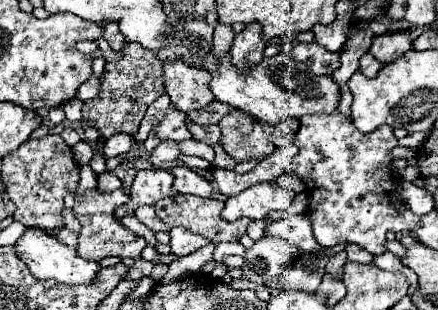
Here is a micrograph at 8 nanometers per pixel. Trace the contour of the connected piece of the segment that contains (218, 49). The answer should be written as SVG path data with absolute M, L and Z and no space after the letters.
M218 22L216 30L214 30L214 46L212 46L216 58L220 58L226 50L230 50L232 38L234 38L232 26L230 24L224 24L224 22Z

